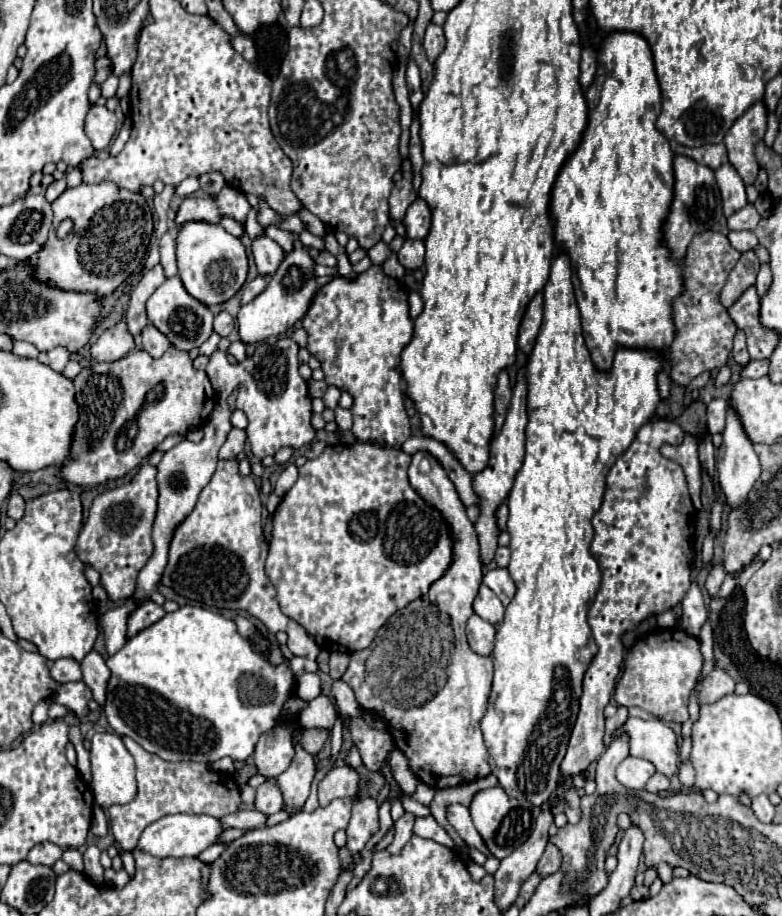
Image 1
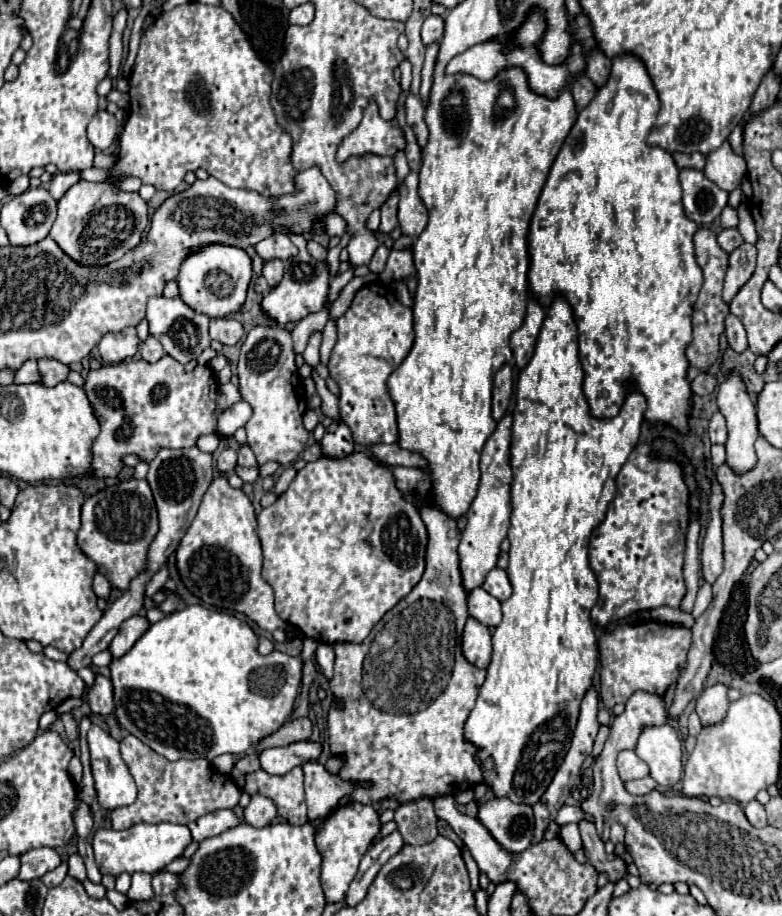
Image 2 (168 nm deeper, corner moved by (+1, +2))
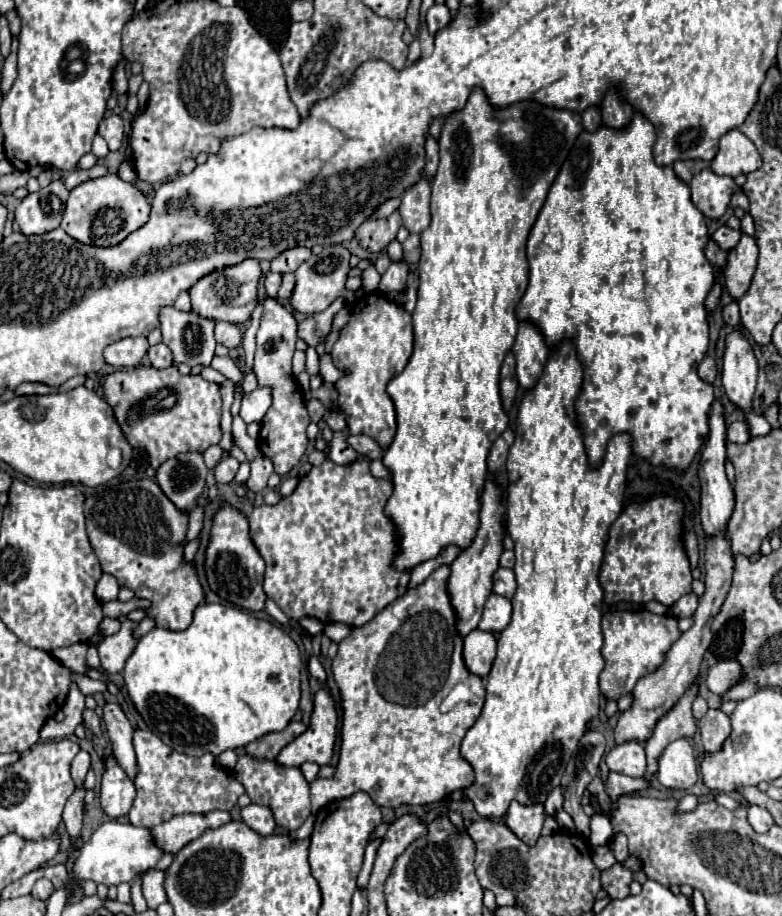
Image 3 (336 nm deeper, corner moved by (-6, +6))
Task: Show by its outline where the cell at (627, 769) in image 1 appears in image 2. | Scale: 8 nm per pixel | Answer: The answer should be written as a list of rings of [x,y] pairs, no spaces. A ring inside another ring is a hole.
[[[621,750],[617,756],[617,770],[621,780],[635,780],[645,778],[649,774],[647,764],[633,752],[633,750]]]

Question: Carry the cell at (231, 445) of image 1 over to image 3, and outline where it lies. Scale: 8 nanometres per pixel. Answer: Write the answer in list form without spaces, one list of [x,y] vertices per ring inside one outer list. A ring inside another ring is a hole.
[[[226,454],[218,464],[216,464],[216,468],[214,468],[214,476],[216,476],[216,482],[232,482],[234,480],[234,476],[236,476],[236,472],[238,472],[238,460],[234,458],[234,456],[230,456],[230,454]]]

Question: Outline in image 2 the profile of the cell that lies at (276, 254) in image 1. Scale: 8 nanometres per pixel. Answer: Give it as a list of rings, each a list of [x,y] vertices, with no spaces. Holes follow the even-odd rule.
[[[273,260],[273,264],[265,264],[263,266],[263,276],[267,278],[269,286],[275,288],[283,278],[283,262],[281,260]]]

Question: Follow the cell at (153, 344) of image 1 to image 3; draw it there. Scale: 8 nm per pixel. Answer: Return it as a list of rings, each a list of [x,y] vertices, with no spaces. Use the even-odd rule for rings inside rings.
[[[162,342],[156,344],[156,346],[150,346],[148,358],[150,358],[150,362],[152,362],[154,368],[168,368],[168,366],[174,364],[170,348],[166,344],[162,344]]]

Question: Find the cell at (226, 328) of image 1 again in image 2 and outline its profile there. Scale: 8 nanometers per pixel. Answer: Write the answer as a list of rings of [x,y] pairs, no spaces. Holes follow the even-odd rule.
[[[215,318],[215,320],[211,320],[209,334],[213,340],[217,340],[221,344],[235,346],[239,342],[239,338],[243,336],[243,326],[233,318]]]

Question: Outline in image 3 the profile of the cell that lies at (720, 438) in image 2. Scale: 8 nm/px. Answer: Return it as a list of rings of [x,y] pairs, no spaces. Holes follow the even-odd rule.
[[[734,422],[728,426],[728,432],[726,432],[726,442],[736,442],[736,444],[744,444],[750,440],[750,434],[748,434],[748,426],[746,422]]]

